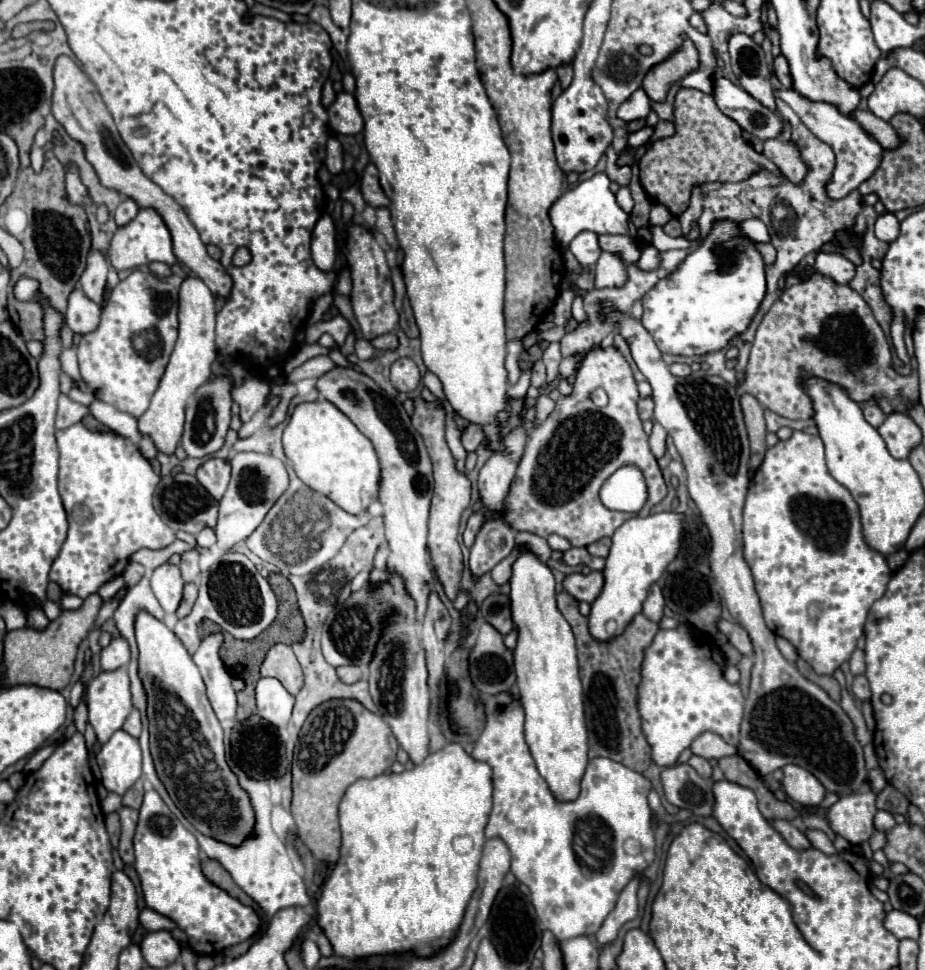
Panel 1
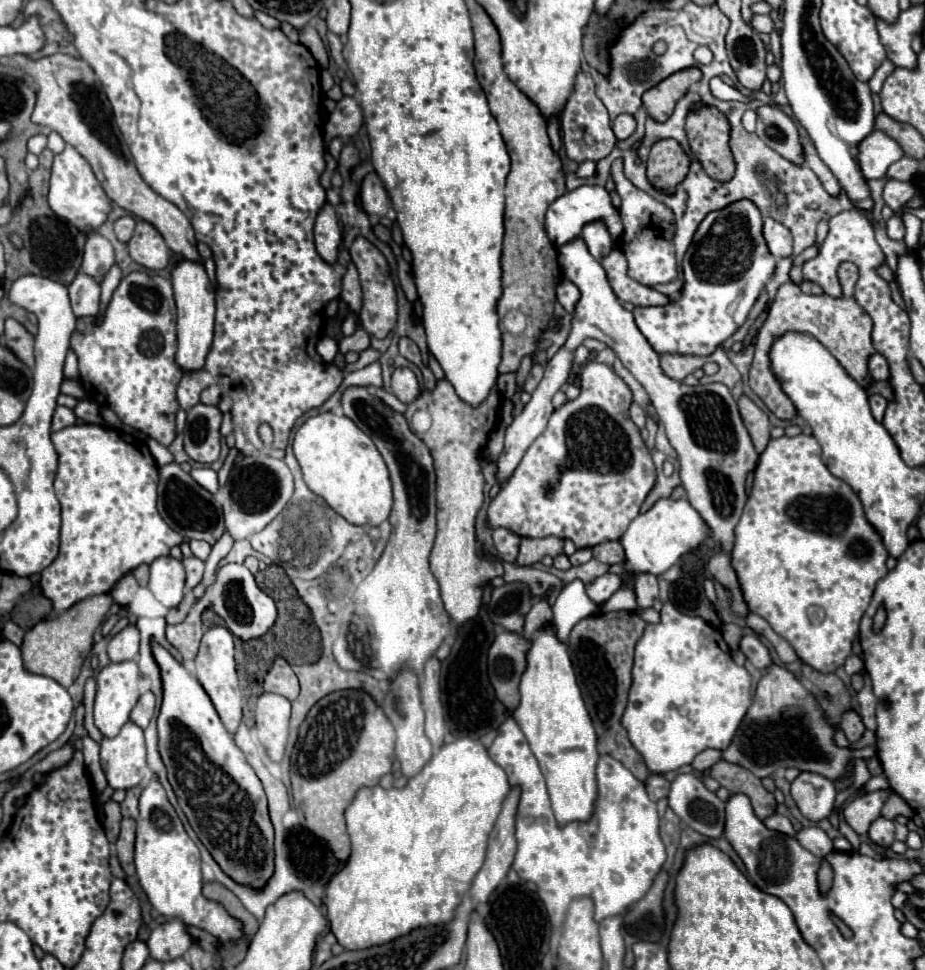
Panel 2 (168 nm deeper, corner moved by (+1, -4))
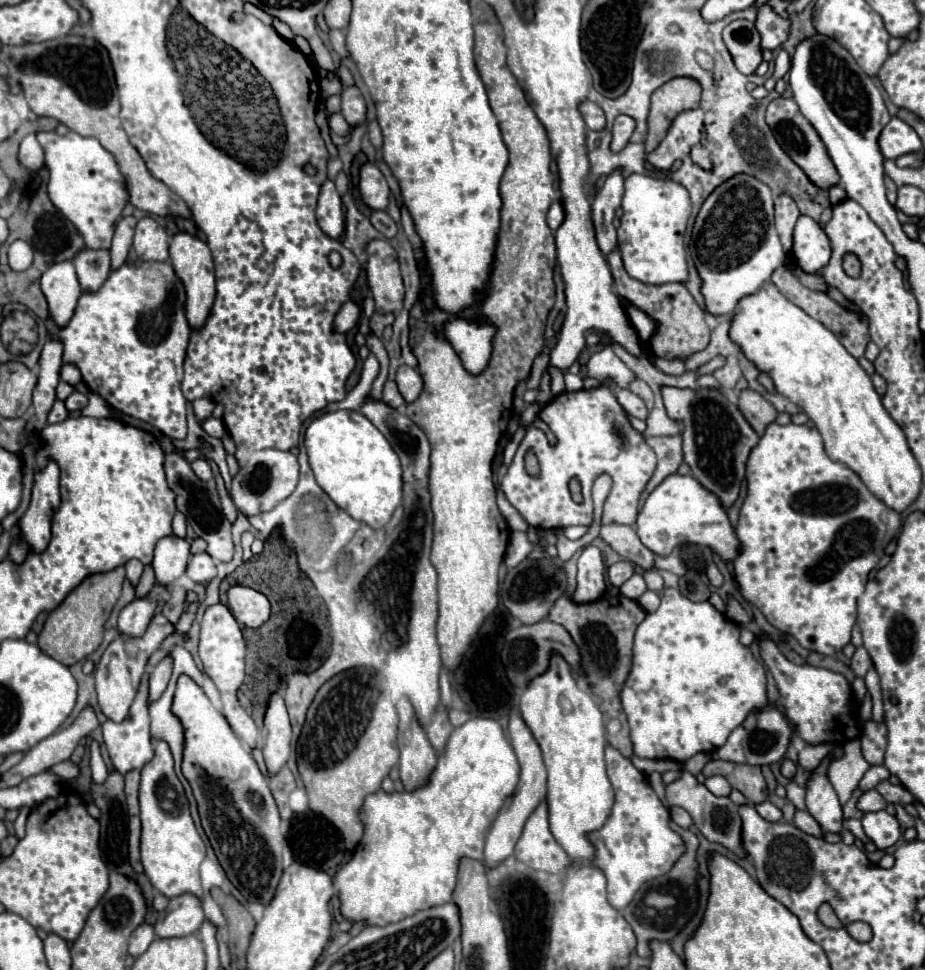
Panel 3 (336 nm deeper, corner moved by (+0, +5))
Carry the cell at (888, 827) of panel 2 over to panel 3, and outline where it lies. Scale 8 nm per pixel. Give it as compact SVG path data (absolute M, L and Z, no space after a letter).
M888 811L866 813L862 817L862 825L864 825L864 833L876 843L878 849L886 849L894 845L902 835L898 819Z

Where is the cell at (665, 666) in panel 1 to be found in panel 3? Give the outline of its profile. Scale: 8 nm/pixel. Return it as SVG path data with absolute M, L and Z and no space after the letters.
M670 587L670 589L664 589L664 595L662 595L662 603L660 607L654 611L654 613L648 613L646 619L638 625L636 629L636 635L634 635L634 659L632 659L632 671L624 683L624 689L622 689L622 707L624 707L624 713L628 717L628 725L630 725L630 739L634 743L634 755L638 757L646 757L646 759L674 759L678 763L684 763L686 759L690 759L692 755L704 751L704 753L710 753L718 747L722 747L728 739L728 735L746 719L746 715L756 709L756 707L764 707L768 703L768 695L766 695L766 671L764 667L752 657L750 649L740 645L738 641L738 635L740 635L740 627L734 625L728 617L724 617L722 613L718 613L708 601L706 603L694 603L690 599L686 599L684 595L680 595L678 589Z

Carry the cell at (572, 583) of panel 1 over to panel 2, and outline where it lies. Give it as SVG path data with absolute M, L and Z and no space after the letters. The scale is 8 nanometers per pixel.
M603 574L599 578L595 578L591 584L587 584L587 596L597 602L597 604L603 604L605 600L609 600L619 588L623 586L623 580L617 576L617 574Z

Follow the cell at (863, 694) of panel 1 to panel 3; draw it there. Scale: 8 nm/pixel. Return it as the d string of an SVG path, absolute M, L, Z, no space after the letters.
M858 647L858 649L856 649L854 657L850 659L850 667L852 667L852 671L856 673L856 677L864 677L866 671L872 667L872 659L868 657L868 653L866 653L864 647Z

